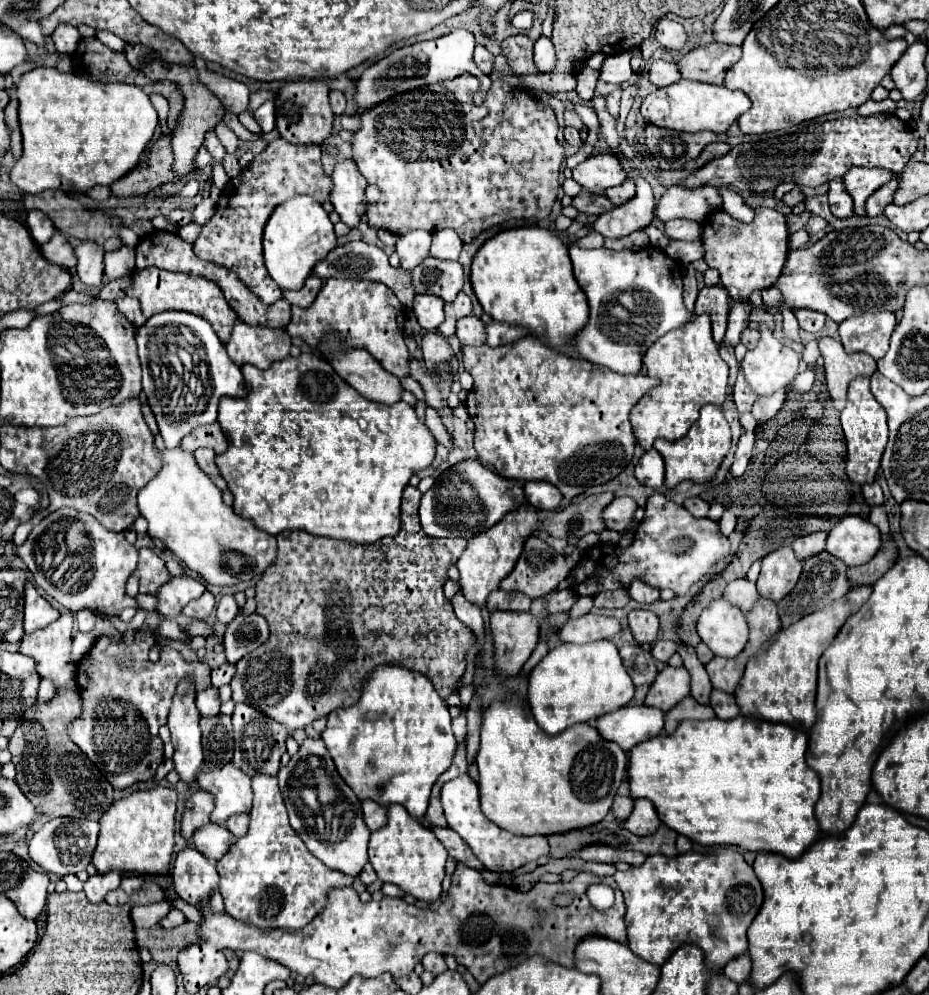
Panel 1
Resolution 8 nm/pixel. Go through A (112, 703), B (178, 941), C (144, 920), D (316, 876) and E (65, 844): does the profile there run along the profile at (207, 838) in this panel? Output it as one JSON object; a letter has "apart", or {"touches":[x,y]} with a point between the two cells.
{"A":"apart","B":"apart","C":"apart","D":{"touches":[227,850]},"E":"apart"}

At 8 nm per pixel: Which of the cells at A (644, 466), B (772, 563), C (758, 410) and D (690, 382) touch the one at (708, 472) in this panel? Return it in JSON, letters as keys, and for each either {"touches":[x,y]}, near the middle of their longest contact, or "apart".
{"A":{"touches":[663,464]},"B":"apart","C":"apart","D":{"touches":[689,427]}}

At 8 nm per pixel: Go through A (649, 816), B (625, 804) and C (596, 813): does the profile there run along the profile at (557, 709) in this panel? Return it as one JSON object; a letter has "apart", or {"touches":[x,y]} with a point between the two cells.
{"A":"apart","B":"apart","C":{"touches":[543,729]}}

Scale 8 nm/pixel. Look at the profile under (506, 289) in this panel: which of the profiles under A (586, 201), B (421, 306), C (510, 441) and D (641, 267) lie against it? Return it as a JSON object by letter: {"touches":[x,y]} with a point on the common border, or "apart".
{"A":"apart","B":"apart","C":{"touches":[552,346]},"D":{"touches":[584,295]}}

